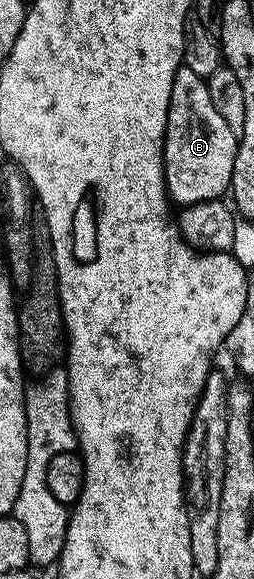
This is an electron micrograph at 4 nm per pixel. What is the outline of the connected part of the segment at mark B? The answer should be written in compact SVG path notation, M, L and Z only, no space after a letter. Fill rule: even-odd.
M181 64L174 75L164 132L164 182L169 198L180 207L221 200L232 184L237 140L237 133L230 131L226 119L214 108L207 80Z

